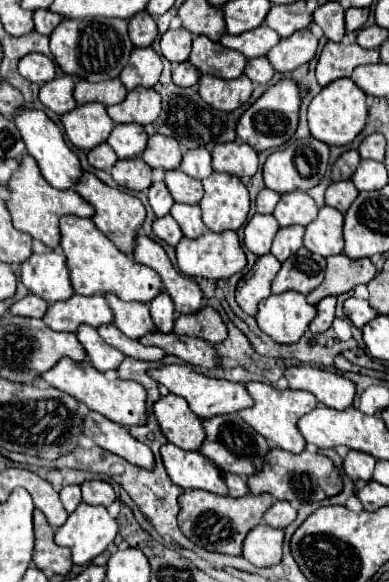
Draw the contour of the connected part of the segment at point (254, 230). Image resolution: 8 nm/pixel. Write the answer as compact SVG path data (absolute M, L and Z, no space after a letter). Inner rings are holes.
M255 215L245 227L245 247L255 255L269 253L277 231L279 223L275 223L273 215Z

